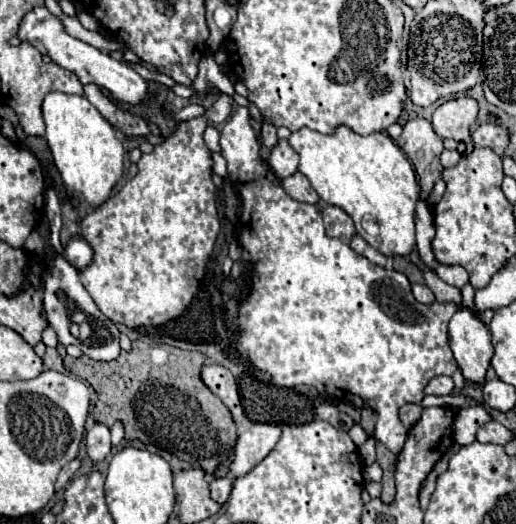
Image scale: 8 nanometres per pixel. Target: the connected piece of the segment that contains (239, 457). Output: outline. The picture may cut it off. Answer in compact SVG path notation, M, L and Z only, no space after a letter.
M251 424L249 430L245 430L235 444L235 456L229 466L229 474L233 478L245 476L251 472L279 442L281 428L275 424Z

